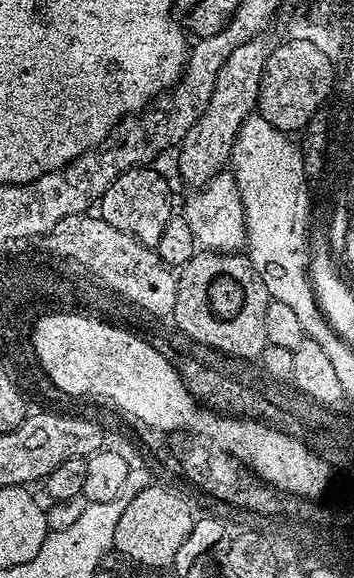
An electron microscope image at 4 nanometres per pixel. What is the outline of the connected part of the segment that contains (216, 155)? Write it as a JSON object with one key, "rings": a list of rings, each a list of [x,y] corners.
{"rings":[[[256,40],[249,44],[241,44],[241,48],[237,48],[237,52],[229,56],[229,60],[225,60],[211,98],[189,128],[187,135],[183,137],[177,150],[179,174],[183,177],[185,185],[202,188],[230,163],[241,124],[245,119],[252,117],[259,100],[259,89],[269,55],[269,46],[267,48],[265,43],[266,41]]]}

